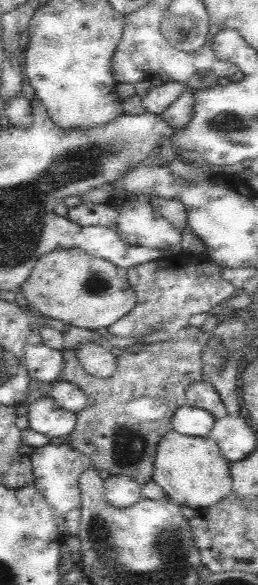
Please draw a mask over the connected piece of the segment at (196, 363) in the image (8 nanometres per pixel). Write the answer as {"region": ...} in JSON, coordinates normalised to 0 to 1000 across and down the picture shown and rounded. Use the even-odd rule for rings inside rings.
{"region":[[[729,556],[698,561],[651,581],[581,588],[527,586],[488,593],[477,597],[473,605],[453,609],[450,629],[419,646],[380,646],[368,641],[341,639],[295,612],[287,597],[240,598],[248,629],[229,646],[310,662],[333,672],[333,694],[310,704],[298,704],[298,720],[275,740],[283,766],[302,769],[306,774],[349,781],[349,788],[357,788],[380,807],[411,803],[426,812],[492,814],[519,819],[543,831],[589,822],[612,756],[636,747],[636,742],[651,740],[651,735],[667,735],[671,728],[659,725],[667,708],[682,704],[682,699],[721,692],[717,670],[729,656],[783,648],[783,600],[810,578],[822,578],[826,568],[829,564],[791,568],[767,559]],[[550,677],[620,680],[620,684],[651,687],[643,708],[620,718],[574,721],[581,725],[574,735],[550,735],[550,725],[535,725],[535,708],[488,704],[488,701],[504,701],[504,687],[512,684],[550,684]]]}

